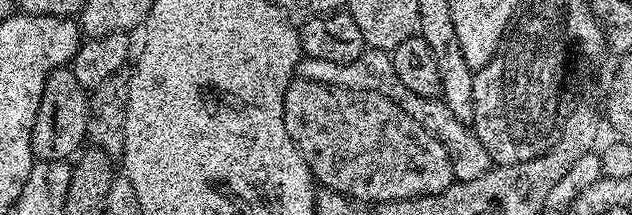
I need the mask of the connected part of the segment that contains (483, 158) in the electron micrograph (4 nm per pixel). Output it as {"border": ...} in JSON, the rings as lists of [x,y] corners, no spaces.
{"border":[[[367,48],[363,54],[356,56],[356,60],[352,60],[348,64],[332,64],[332,60],[303,57],[302,61],[298,63],[296,74],[299,78],[316,80],[340,88],[359,90],[360,92],[376,92],[380,96],[392,100],[400,109],[408,112],[408,116],[412,116],[412,120],[416,120],[416,124],[420,124],[432,136],[436,136],[436,140],[440,140],[440,144],[444,144],[450,157],[452,172],[459,182],[476,180],[487,174],[492,168],[490,153],[484,148],[484,144],[480,144],[473,129],[467,123],[456,120],[456,116],[452,116],[452,108],[448,108],[445,102],[436,98],[416,96],[416,92],[412,92],[412,88],[407,88],[400,81],[400,76],[396,76],[393,57],[385,50]]]}

